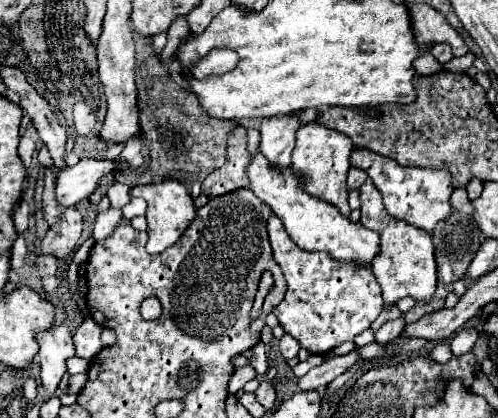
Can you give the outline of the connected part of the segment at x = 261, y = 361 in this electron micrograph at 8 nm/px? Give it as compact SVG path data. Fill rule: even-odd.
M257 343L257 345L253 347L253 357L249 357L247 361L249 361L249 365L263 377L265 371L269 369L269 357L267 357L265 345L263 345L263 343Z

